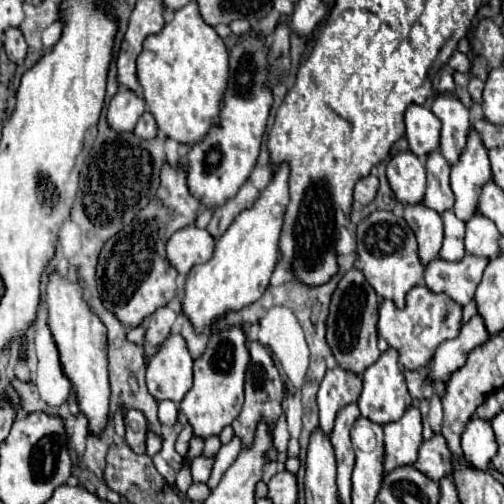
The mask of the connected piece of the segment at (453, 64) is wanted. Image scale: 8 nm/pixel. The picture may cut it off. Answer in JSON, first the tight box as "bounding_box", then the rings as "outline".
{"bounding_box":[449,50,471,72],"outline":[[[455,50],[455,52],[453,52],[453,56],[449,58],[449,68],[451,68],[451,70],[455,70],[455,72],[469,72],[471,62],[469,62],[469,58],[467,58],[463,52]]]}

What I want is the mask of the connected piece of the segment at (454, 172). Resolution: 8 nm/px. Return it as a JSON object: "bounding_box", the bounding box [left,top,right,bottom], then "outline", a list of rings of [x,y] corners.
{"bounding_box":[451,128,491,222],"outline":[[[475,128],[469,130],[467,146],[451,168],[451,190],[455,194],[455,214],[467,222],[477,212],[481,186],[491,178],[487,148]]]}

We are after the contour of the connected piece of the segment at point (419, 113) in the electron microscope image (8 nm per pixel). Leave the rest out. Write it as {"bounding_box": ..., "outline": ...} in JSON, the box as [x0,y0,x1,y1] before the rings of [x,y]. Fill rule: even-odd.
{"bounding_box":[405,104,441,160],"outline":[[[411,104],[405,112],[405,126],[407,126],[407,140],[409,148],[423,160],[429,152],[437,150],[439,146],[439,130],[441,122],[429,106],[425,104]]]}

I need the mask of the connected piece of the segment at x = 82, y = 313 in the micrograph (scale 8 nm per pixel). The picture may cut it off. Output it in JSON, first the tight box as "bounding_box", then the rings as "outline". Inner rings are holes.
{"bounding_box":[47,272,109,436],"outline":[[[57,272],[49,276],[47,308],[49,308],[49,328],[53,332],[53,340],[59,350],[61,368],[71,382],[77,410],[87,418],[89,432],[99,436],[107,428],[107,414],[109,414],[109,370],[107,370],[105,326],[93,314],[89,304],[83,300],[79,282],[63,280]]]}

